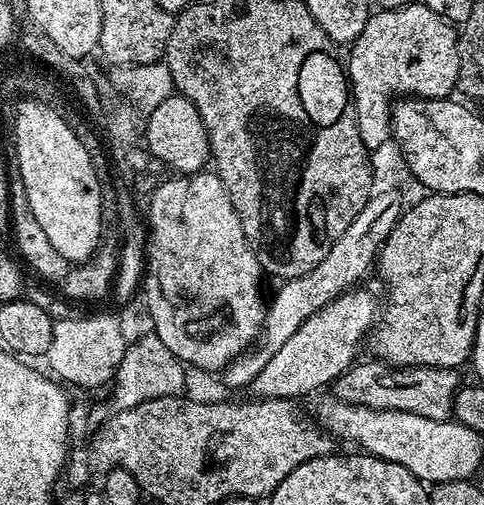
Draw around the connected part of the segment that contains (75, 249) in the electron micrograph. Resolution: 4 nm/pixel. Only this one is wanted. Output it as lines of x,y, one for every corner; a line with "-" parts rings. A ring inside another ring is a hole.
24,98
17,103
17,122
16,122
16,148
18,158
18,170
22,170
22,182
26,186
26,198
30,198
30,210
34,210
34,218
38,218
42,230
50,237
50,243
56,247
58,254
70,262
83,262
91,259
97,248
101,244
103,210
100,206
100,189
102,183
96,176
95,166
92,165
92,154
88,152
83,142
79,140
78,134
74,132
67,124
63,115
56,113
51,108
52,104
45,102
43,99

